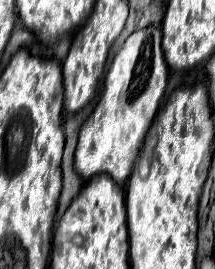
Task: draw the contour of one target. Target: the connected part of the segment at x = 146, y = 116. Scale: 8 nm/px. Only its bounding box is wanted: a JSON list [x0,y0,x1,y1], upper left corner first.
[76,26,168,186]

